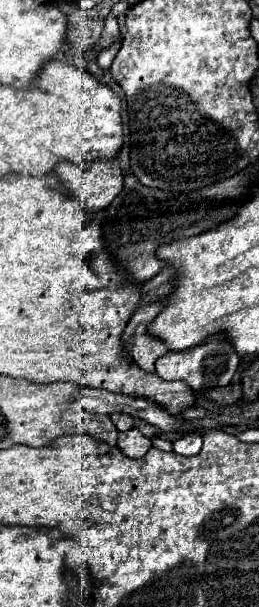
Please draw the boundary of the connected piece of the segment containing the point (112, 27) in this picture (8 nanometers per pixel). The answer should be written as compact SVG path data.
M108 16L108 18L106 18L106 22L104 22L104 28L102 28L102 36L100 36L98 44L96 44L96 46L92 46L92 52L94 52L94 54L98 54L100 50L108 48L108 46L110 46L114 40L118 40L118 38L120 38L118 22L116 22L116 18Z

